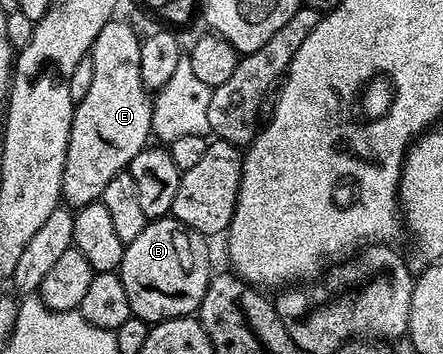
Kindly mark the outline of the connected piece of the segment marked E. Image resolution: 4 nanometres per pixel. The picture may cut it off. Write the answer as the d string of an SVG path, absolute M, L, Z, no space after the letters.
M113 20L98 32L90 56L94 60L94 76L90 80L90 89L80 102L75 103L70 124L70 140L66 148L66 168L62 172L62 198L69 207L79 208L99 202L106 189L106 184L118 176L118 172L127 170L128 165L149 145L153 137L151 112L153 99L142 80L141 35L128 22Z

